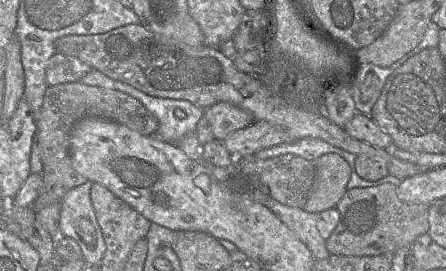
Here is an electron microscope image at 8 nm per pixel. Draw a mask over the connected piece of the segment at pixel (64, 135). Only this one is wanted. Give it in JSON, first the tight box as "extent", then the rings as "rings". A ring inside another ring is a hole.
{"extent":[31,82,159,213],"rings":[[[81,82],[48,86],[44,94],[43,104],[35,114],[36,145],[43,164],[43,186],[39,196],[31,206],[36,213],[53,203],[61,202],[67,191],[87,181],[86,177],[72,167],[70,137],[76,122],[88,116],[117,122],[146,136],[155,136],[159,128],[157,118],[139,100],[124,92],[90,86]]]}

